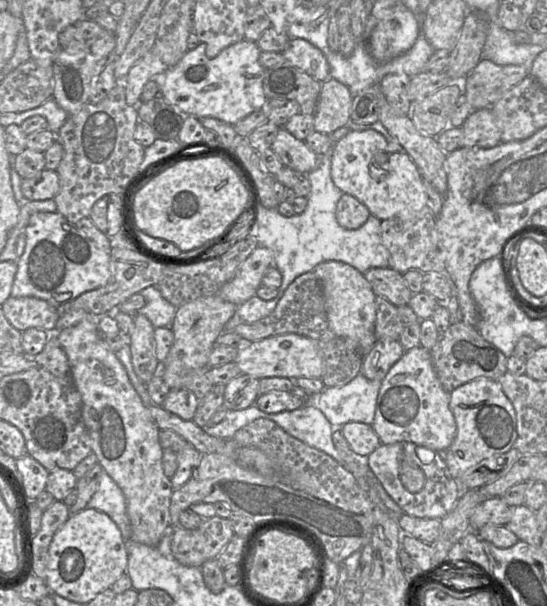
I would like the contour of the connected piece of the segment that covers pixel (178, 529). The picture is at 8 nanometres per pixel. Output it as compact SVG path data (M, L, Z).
M219 516L203 519L200 526L194 530L183 528L178 520L177 525L172 525L171 552L180 564L201 567L206 561L216 559L234 535L230 519Z

